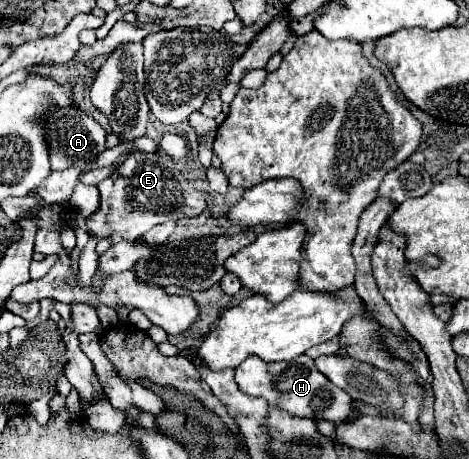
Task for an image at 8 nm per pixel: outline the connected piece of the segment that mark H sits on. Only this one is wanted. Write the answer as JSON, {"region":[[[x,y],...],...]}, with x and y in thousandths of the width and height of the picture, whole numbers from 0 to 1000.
{"region":[[[531,773],[531,782],[522,782],[505,800],[501,830],[518,856],[561,865],[574,874],[574,882],[595,887],[629,908],[697,913],[727,922],[748,904],[753,891],[753,869],[731,847],[714,843],[684,808],[676,808],[672,786],[659,773],[638,773],[629,786],[591,786],[591,791],[565,791],[561,782]]]}

